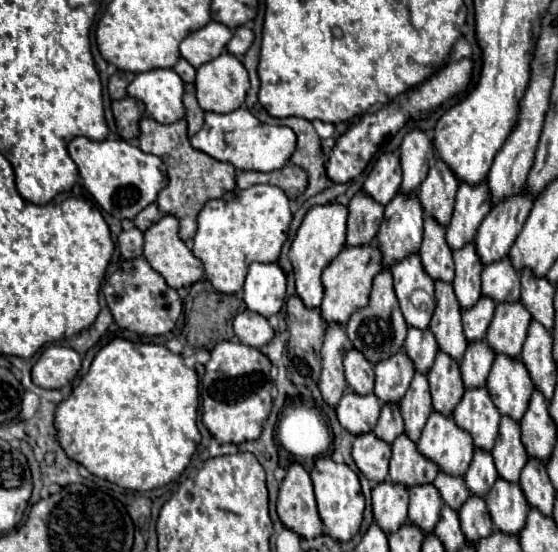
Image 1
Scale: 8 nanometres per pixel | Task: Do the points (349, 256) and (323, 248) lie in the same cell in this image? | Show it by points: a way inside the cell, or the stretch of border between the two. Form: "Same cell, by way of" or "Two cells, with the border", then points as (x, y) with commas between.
Two cells, with the border (320, 308), (324, 294), (321, 280), (322, 271), (347, 246)

